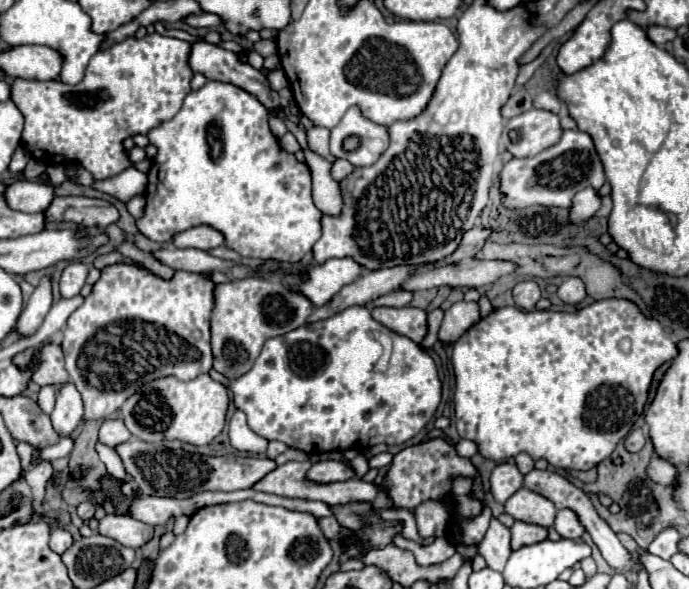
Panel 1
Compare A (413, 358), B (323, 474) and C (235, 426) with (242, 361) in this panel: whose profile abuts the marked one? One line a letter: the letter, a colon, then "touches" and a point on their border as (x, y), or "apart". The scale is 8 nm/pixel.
A: touches (257, 355)
B: apart
C: apart

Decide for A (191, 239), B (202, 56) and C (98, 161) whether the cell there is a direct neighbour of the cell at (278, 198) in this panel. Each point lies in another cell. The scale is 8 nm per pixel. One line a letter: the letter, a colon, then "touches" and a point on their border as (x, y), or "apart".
A: touches (201, 224)
B: touches (242, 89)
C: touches (173, 115)

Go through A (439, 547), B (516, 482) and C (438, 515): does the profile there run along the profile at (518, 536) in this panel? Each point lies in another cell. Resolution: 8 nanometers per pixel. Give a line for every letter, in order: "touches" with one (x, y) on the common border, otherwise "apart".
A: apart
B: apart
C: apart

